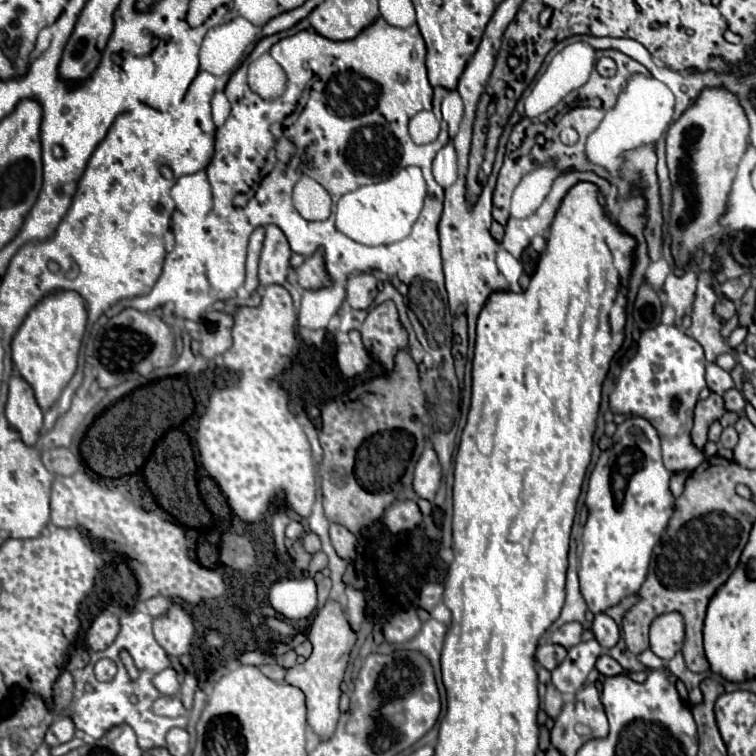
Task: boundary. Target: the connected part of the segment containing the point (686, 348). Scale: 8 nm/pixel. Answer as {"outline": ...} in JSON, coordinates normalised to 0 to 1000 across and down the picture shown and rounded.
{"outline":[[[876,427],[849,438],[839,475],[833,475],[823,488],[815,515],[807,520],[807,541],[812,546],[839,546],[868,565],[876,581],[878,615],[889,626],[907,620],[915,623],[931,610],[931,599],[913,583],[918,536],[923,530],[923,520],[934,512],[931,485],[934,475],[929,459],[897,433]]]}

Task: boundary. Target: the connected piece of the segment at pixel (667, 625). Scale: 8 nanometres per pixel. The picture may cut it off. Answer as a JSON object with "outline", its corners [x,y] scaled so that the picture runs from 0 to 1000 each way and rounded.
{"outline":[[[881,811],[860,827],[860,858],[873,872],[889,872],[905,848],[905,821],[899,811]]]}

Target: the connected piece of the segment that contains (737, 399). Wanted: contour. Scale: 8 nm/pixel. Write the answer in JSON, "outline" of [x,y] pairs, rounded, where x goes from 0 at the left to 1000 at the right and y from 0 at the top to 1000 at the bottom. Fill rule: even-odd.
{"outline":[[[966,515],[955,525],[958,525],[960,544],[971,544],[971,546],[981,546],[984,544],[984,533],[987,530],[984,530],[984,525],[981,525],[981,520],[976,515]]]}

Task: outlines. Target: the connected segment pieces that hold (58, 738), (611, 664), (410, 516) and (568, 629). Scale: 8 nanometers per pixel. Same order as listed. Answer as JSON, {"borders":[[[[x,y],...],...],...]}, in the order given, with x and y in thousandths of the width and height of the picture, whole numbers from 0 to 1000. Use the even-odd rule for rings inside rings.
{"borders":[[[[87,943],[87,946],[77,948],[77,951],[66,959],[66,964],[63,964],[63,970],[61,970],[61,983],[63,983],[63,985],[87,983],[87,980],[93,980],[93,978],[98,975],[98,967],[101,967],[101,962],[95,959],[95,948],[90,948],[90,943]]],[[[799,866],[799,869],[794,869],[794,872],[788,874],[788,885],[791,885],[799,896],[815,896],[815,893],[820,893],[820,890],[828,893],[828,888],[825,888],[810,869],[804,869],[804,866]]],[[[542,660],[521,663],[505,681],[505,692],[519,708],[526,708],[529,702],[537,702],[537,700],[548,700],[556,689],[558,689],[558,679],[550,663],[542,663]]],[[[749,824],[728,840],[728,848],[735,853],[743,853],[746,858],[754,858],[757,853],[767,851],[767,840],[770,840],[767,824]]]]}

